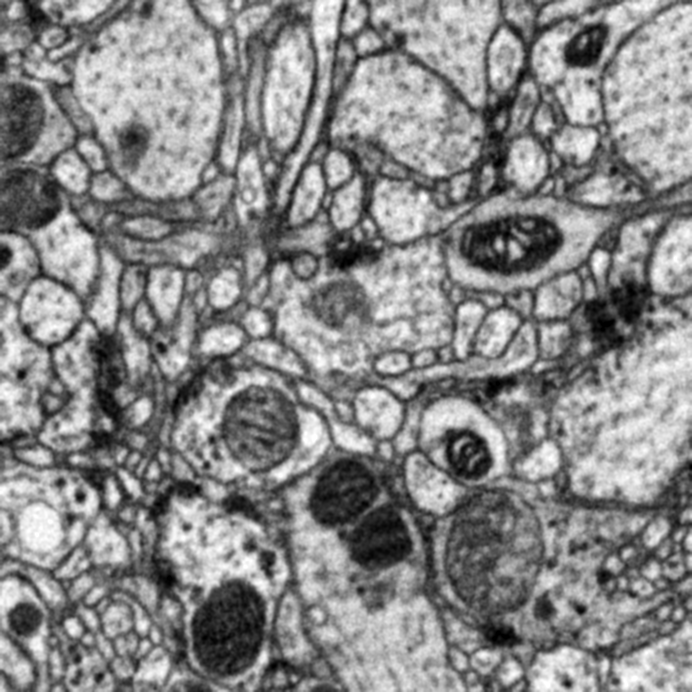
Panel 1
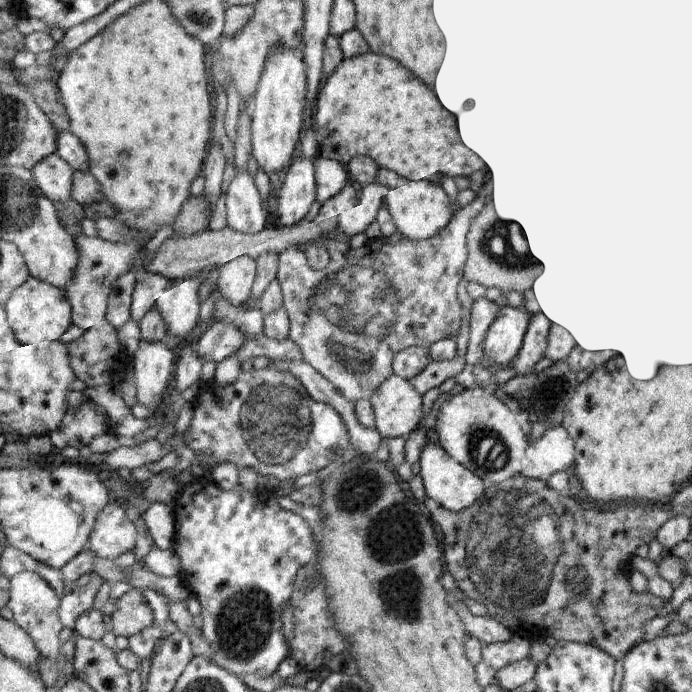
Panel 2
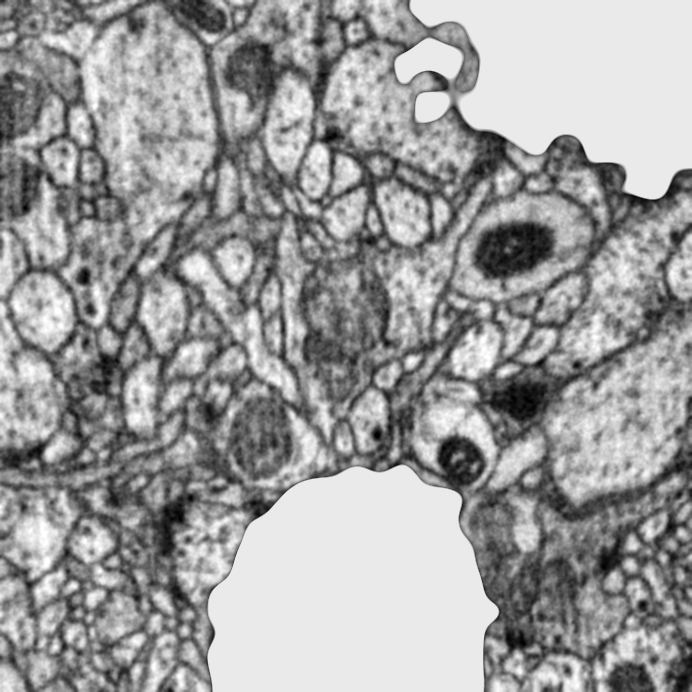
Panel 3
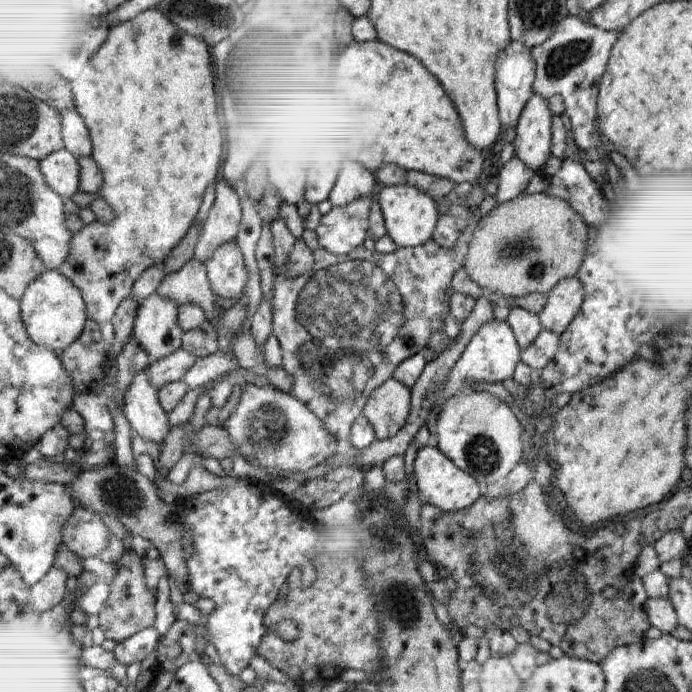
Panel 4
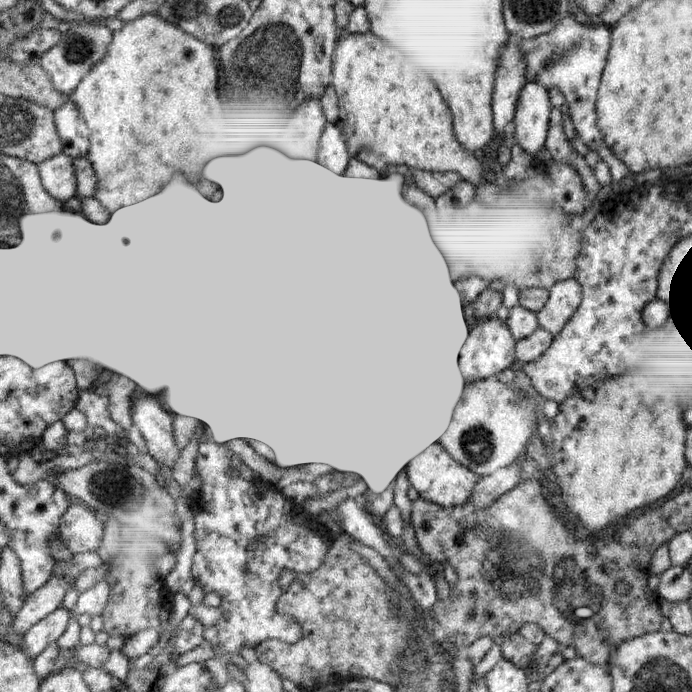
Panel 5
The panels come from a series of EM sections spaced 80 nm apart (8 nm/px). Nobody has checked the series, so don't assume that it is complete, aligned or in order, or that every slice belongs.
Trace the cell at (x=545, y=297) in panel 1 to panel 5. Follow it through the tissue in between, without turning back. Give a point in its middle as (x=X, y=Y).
(x=563, y=299)

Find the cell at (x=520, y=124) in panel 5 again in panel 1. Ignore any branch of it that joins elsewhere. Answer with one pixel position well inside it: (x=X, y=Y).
(x=526, y=167)

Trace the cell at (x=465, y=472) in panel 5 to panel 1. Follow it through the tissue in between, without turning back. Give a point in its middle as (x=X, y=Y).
(x=432, y=491)

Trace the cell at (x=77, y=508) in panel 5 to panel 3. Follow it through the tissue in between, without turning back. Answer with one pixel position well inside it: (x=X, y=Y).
(x=92, y=542)

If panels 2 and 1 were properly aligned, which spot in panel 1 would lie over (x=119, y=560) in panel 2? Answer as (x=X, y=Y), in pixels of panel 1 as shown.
(x=106, y=565)

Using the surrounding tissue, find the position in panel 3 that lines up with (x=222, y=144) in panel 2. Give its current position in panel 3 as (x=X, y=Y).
(x=233, y=136)

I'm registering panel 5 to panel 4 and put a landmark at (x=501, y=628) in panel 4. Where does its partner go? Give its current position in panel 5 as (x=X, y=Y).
(x=507, y=634)

